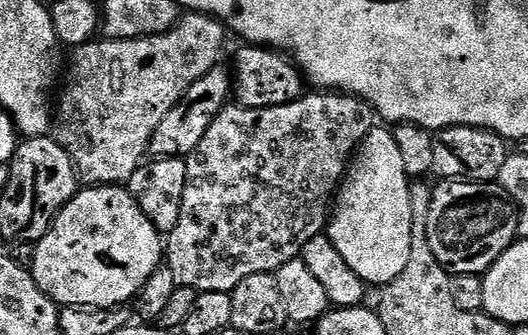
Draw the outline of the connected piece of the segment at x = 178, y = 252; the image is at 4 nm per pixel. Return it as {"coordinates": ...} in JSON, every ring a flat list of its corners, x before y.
{"coordinates":[[314,93,318,95,303,94,301,99,293,99,290,103,276,105,275,107,244,107,241,105,227,105,220,114,214,118,212,125,208,125,208,133,192,149,192,153,185,156,186,184,184,197,180,205,180,221,176,221,174,230,169,232,168,242,164,247,165,266,172,269,175,284,183,287,192,287,195,291,228,291,234,290,244,277,252,277,256,273,274,273,286,262,293,259,315,235,323,234,328,223,328,212,332,207,332,200,346,174,346,168,358,150,362,138,376,125,376,112,364,99,349,93]]}

